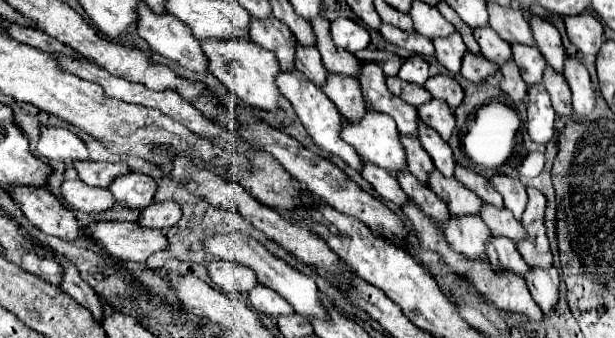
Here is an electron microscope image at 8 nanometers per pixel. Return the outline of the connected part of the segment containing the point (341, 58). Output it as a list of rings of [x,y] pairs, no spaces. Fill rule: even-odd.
[[[317,17],[315,21],[311,21],[313,25],[313,33],[317,37],[317,49],[321,53],[321,59],[323,59],[323,65],[327,71],[333,71],[333,73],[343,73],[343,75],[349,75],[349,77],[357,77],[357,71],[359,71],[359,59],[351,53],[347,53],[345,49],[339,49],[333,41],[331,41],[331,33],[329,33],[329,19],[325,17]]]

